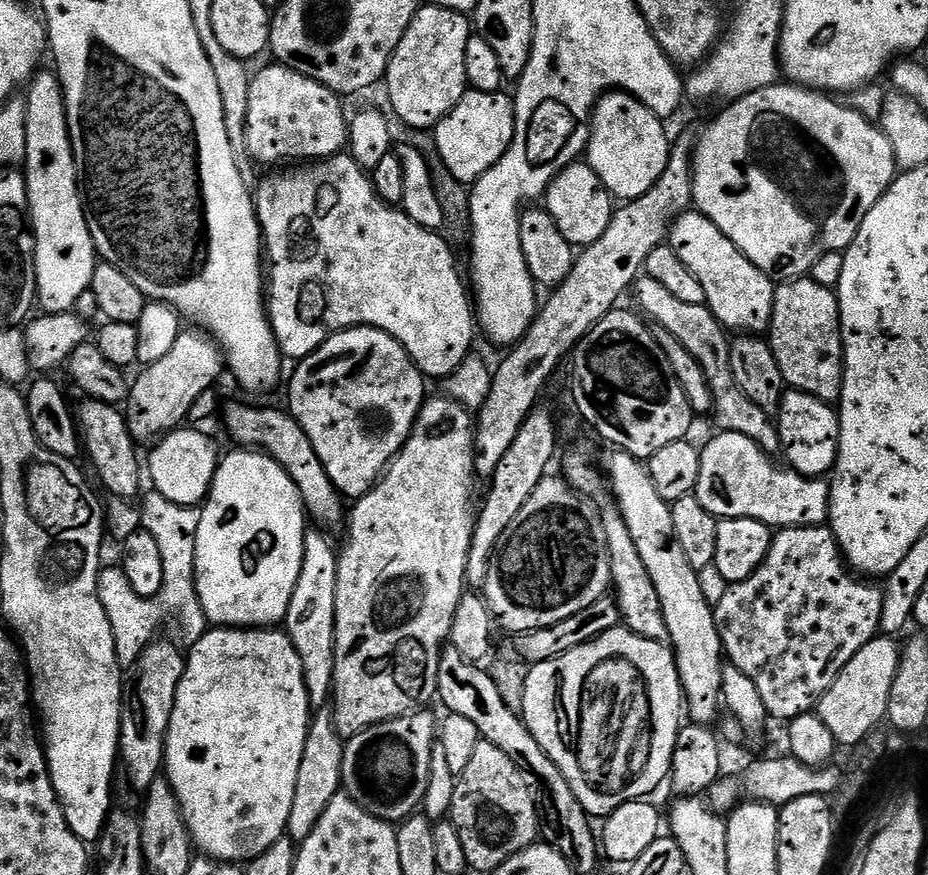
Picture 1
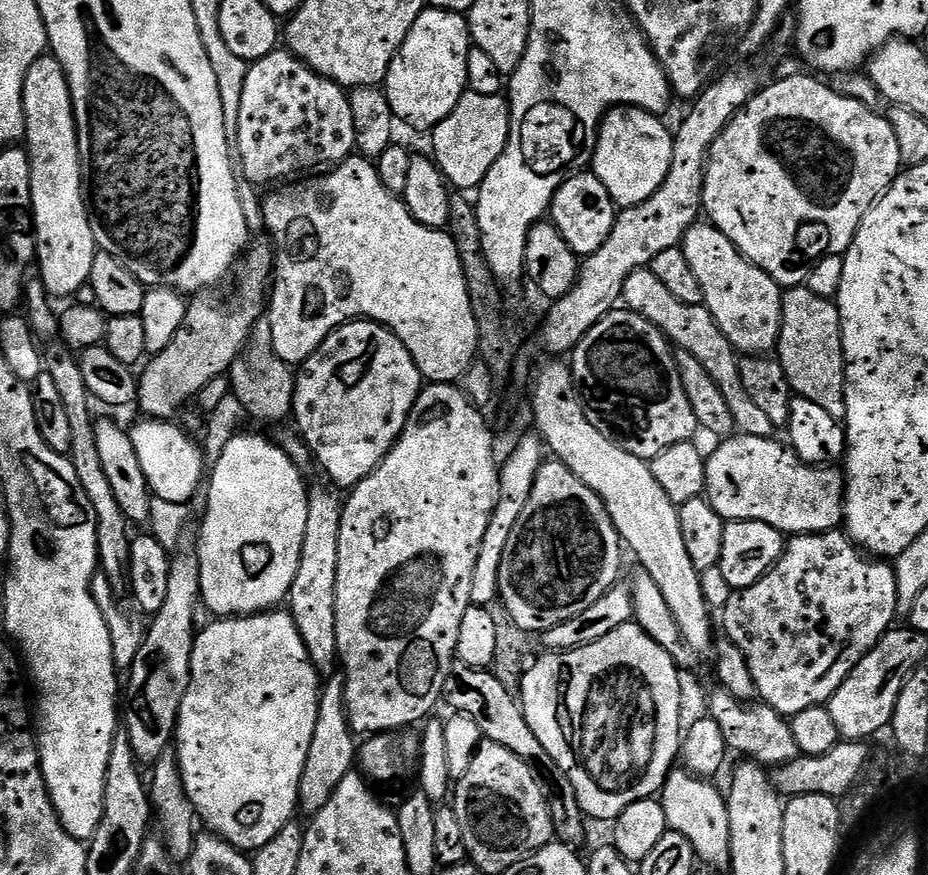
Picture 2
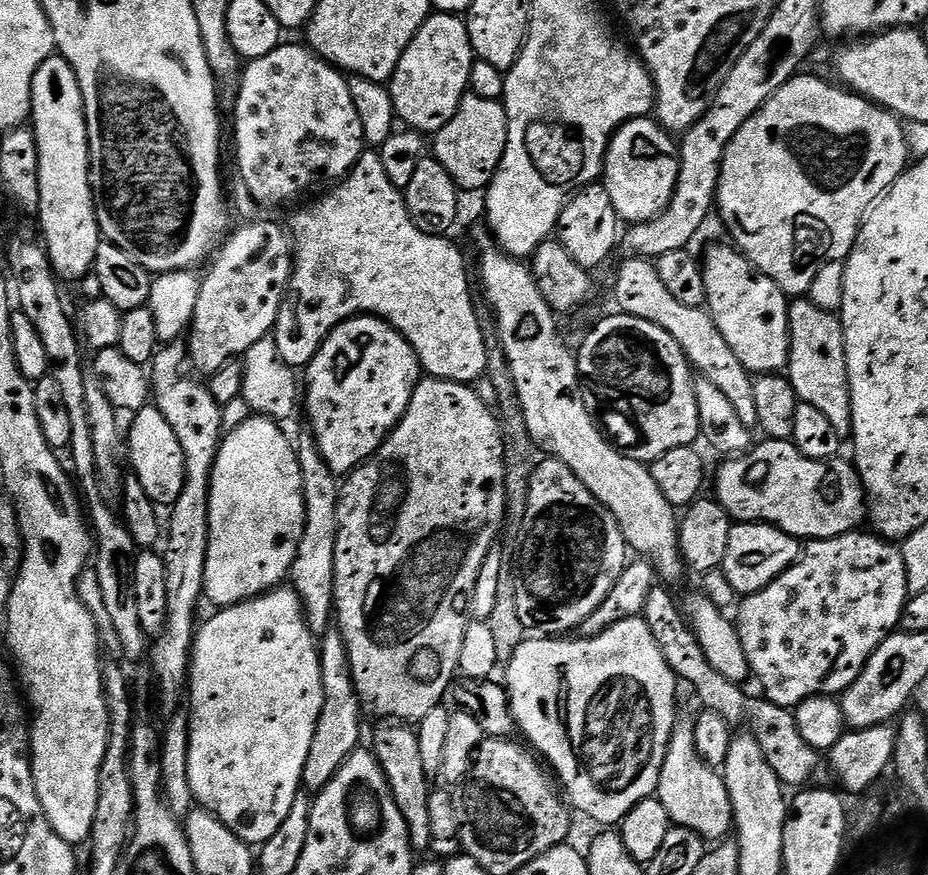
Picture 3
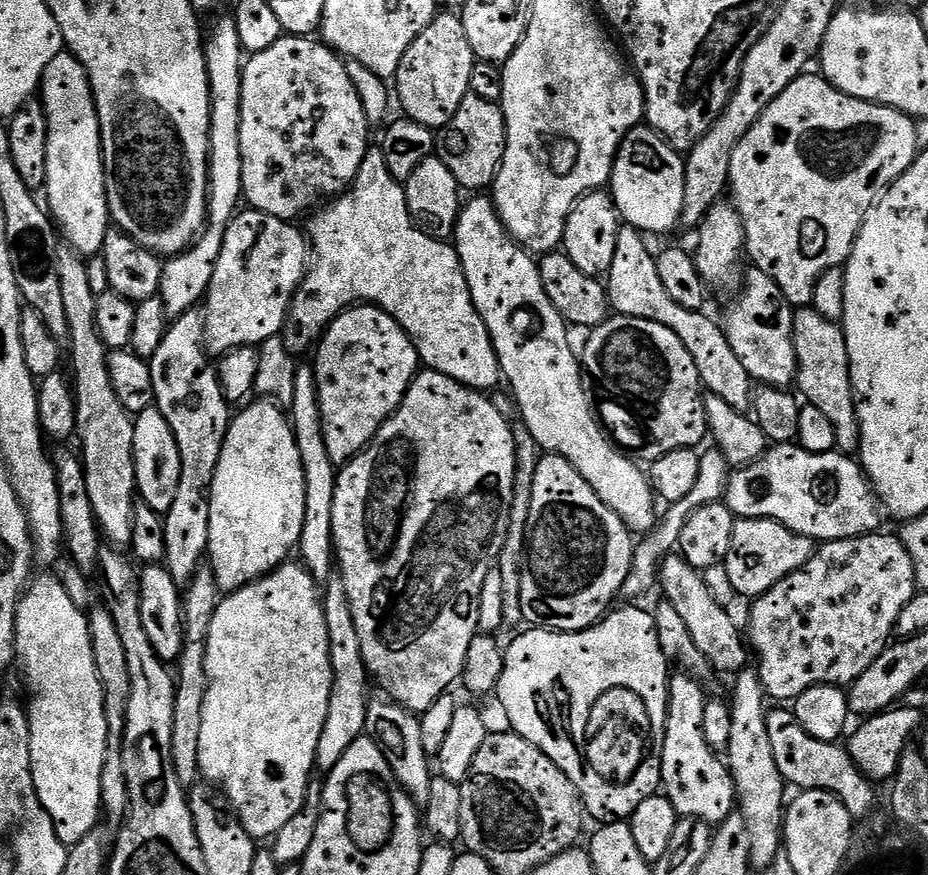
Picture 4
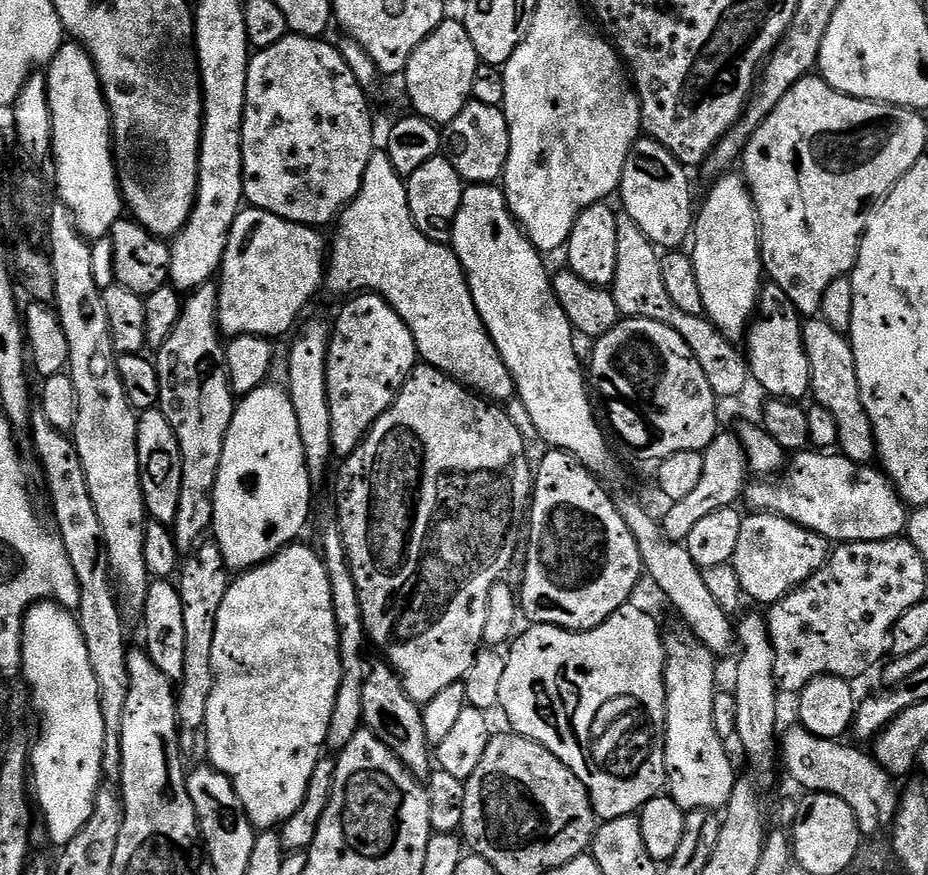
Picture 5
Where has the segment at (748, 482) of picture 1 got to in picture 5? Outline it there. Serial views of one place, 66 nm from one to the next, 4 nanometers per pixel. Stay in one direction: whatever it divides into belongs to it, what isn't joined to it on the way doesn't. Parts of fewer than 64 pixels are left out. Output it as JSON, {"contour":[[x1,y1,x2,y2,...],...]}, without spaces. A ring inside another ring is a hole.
{"contour":[[801,450,787,461,786,471,779,478,760,478,752,483,749,483,746,488,749,509,784,516,796,524,801,524,803,528,808,528,811,532,817,532,829,542,853,544,854,542,895,540,903,537,908,527,909,505,897,496,896,487,883,471,876,466,856,464,853,460,848,460,839,454,829,454,824,450]]}

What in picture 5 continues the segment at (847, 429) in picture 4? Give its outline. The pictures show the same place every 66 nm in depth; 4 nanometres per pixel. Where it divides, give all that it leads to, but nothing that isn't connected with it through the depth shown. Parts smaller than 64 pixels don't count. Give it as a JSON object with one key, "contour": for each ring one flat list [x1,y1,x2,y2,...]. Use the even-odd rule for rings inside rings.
{"contour":[[808,318,803,321,804,350,810,364,810,396,813,401,822,406,834,416,838,428,838,452,848,460,865,466,874,460,874,441,872,427,868,415,864,413,858,378,854,366,852,341,845,333,834,330,822,318]]}

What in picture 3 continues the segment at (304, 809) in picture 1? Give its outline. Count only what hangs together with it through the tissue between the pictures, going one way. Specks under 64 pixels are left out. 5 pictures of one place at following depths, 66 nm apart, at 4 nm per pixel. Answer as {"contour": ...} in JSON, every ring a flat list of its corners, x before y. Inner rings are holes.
{"contour":[[330,626,320,638,320,665,322,666,323,708,315,728,314,739,303,768,303,787,315,794,325,788,338,772,350,753,358,747,360,738,360,716,362,709,353,685,349,669,349,656,339,629]]}

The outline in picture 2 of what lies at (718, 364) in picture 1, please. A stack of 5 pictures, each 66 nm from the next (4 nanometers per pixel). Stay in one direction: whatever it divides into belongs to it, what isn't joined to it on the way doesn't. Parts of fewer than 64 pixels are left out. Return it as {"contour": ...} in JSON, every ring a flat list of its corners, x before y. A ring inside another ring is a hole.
{"contour":[[641,270,630,274,626,278,626,286,622,297,622,304,627,311,634,312,643,320,649,320,653,326,659,328,676,348,686,350,706,366,706,374,714,378,718,390,722,390,722,398,726,398,726,406,730,406,730,414,734,416,737,429,745,436,769,438,774,429,770,418,759,409,758,405,746,394,746,386,742,386,740,360,738,353,729,340,718,330,714,318,703,304,683,304,654,278,651,270]]}

